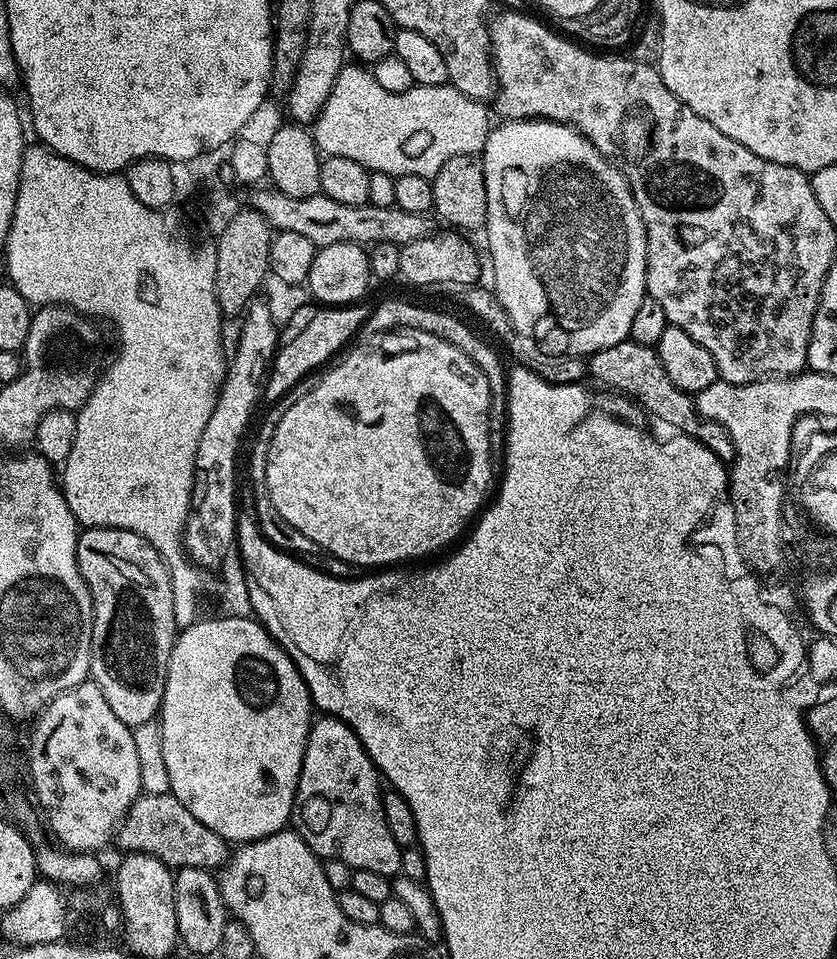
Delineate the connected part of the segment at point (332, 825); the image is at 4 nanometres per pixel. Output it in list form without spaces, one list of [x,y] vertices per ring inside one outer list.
[[[317,715],[308,731],[304,765],[292,807],[291,827],[304,839],[306,846],[324,860],[341,860],[354,870],[374,870],[383,876],[395,877],[400,872],[402,849],[398,842],[394,842],[390,826],[386,826],[384,792],[380,784],[382,777],[376,770],[376,763],[368,756],[350,725],[336,716]]]

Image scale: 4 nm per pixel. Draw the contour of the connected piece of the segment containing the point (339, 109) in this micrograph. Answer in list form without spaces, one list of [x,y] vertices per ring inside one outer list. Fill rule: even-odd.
[[[345,66],[330,90],[330,98],[324,104],[320,115],[314,121],[314,139],[324,156],[350,158],[367,168],[369,173],[385,172],[393,178],[406,174],[434,177],[450,158],[455,156],[476,156],[483,153],[490,123],[483,103],[459,92],[451,84],[426,86],[421,84],[402,94],[390,94],[383,86],[374,82],[371,71],[364,66]]]

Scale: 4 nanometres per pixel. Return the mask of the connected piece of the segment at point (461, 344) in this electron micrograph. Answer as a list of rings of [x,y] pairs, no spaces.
[[[384,300],[377,308],[369,311],[367,320],[364,321],[363,331],[368,334],[379,334],[382,332],[394,332],[397,328],[413,328],[414,330],[426,330],[446,342],[450,346],[458,346],[486,374],[492,391],[492,414],[490,417],[493,425],[503,425],[508,410],[508,378],[506,375],[506,364],[500,361],[500,356],[467,324],[459,320],[452,312],[443,312],[440,308],[427,308],[424,304],[411,304],[408,300]]]

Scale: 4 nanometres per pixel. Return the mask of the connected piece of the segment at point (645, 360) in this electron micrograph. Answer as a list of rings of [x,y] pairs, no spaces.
[[[631,338],[618,342],[618,346],[606,346],[606,350],[598,350],[588,360],[588,370],[591,379],[596,379],[597,385],[603,386],[605,389],[611,390],[613,393],[626,396],[629,400],[635,402],[649,417],[652,416],[656,420],[661,420],[664,424],[676,428],[683,435],[694,438],[698,442],[702,442],[702,446],[706,446],[710,451],[719,458],[719,460],[735,460],[736,451],[734,450],[734,442],[730,438],[728,431],[718,422],[708,420],[701,416],[696,410],[696,401],[689,393],[683,392],[678,386],[674,386],[674,382],[670,382],[670,378],[666,378],[666,370],[662,370],[662,362],[658,358],[655,347],[650,344],[639,344]]]

